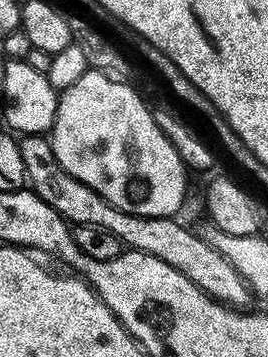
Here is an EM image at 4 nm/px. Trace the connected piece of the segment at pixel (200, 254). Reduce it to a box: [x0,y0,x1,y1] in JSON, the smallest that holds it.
[19,136,251,308]

